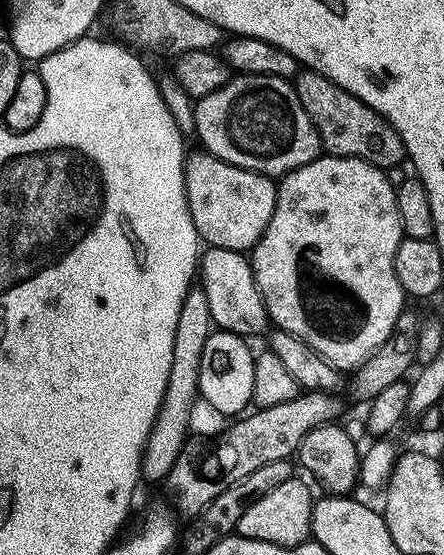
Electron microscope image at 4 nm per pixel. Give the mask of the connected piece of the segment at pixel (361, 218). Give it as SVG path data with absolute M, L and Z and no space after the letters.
M321 155L315 161L305 163L297 167L291 173L284 173L278 182L277 203L273 211L273 219L269 219L269 227L261 235L261 239L250 250L249 258L252 273L255 276L256 287L260 291L260 297L267 308L267 316L280 330L299 337L308 344L313 351L320 354L330 365L334 365L339 371L354 371L360 365L365 364L385 342L391 340L391 334L395 332L395 325L399 322L399 314L405 308L405 294L401 283L397 279L395 260L397 259L397 247L403 242L403 228L397 211L397 199L395 198L396 186L386 172L356 157L332 157Z

